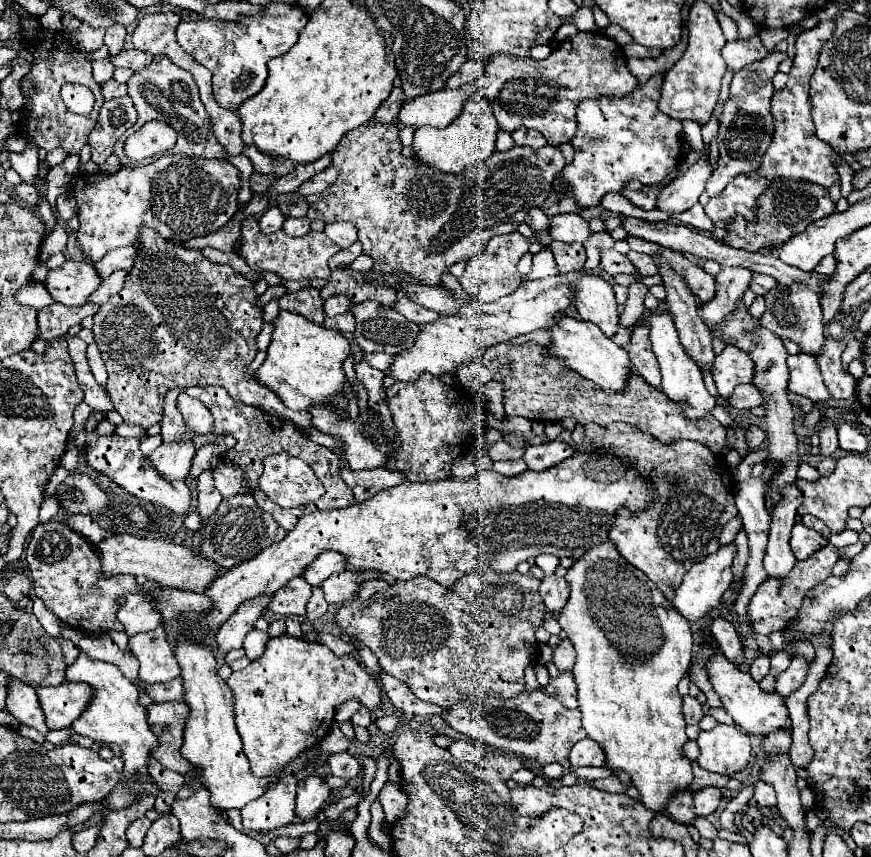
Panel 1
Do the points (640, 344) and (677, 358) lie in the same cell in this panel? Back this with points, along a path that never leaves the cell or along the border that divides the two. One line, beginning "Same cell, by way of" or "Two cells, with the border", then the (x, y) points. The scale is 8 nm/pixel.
Two cells, with the border (660, 389), (662, 376), (657, 357), (652, 349), (648, 321), (656, 315), (669, 315), (674, 319)

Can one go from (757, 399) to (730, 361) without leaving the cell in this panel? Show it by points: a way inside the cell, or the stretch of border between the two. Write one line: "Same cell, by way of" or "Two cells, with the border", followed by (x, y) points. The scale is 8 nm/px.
Two cells, with the border (725, 401), (727, 398), (729, 398), (729, 396), (731, 396), (731, 394), (733, 394), (733, 390), (735, 390), (737, 386), (752, 383)

